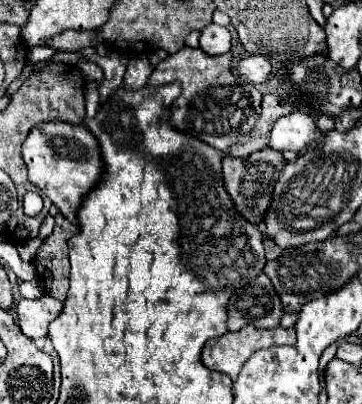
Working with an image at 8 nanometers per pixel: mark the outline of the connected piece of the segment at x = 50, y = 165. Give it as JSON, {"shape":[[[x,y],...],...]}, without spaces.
{"shape":[[[38,124],[22,144],[22,158],[28,166],[28,180],[32,180],[32,184],[36,184],[52,200],[52,204],[78,226],[76,212],[84,202],[84,196],[96,188],[104,174],[104,158],[96,136],[92,136],[84,124]]]}

